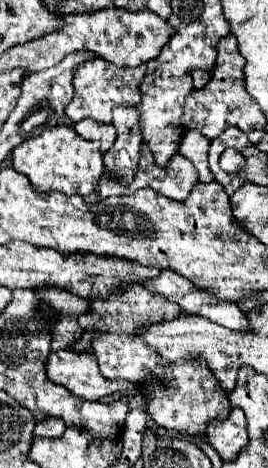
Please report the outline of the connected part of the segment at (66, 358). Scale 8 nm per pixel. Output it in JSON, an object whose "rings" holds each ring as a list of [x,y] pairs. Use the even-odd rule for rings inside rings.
{"rings":[[[69,349],[49,353],[47,377],[91,401],[99,401],[105,395],[133,395],[137,389],[137,385],[127,381],[105,381],[99,373],[95,353],[71,353]]]}

